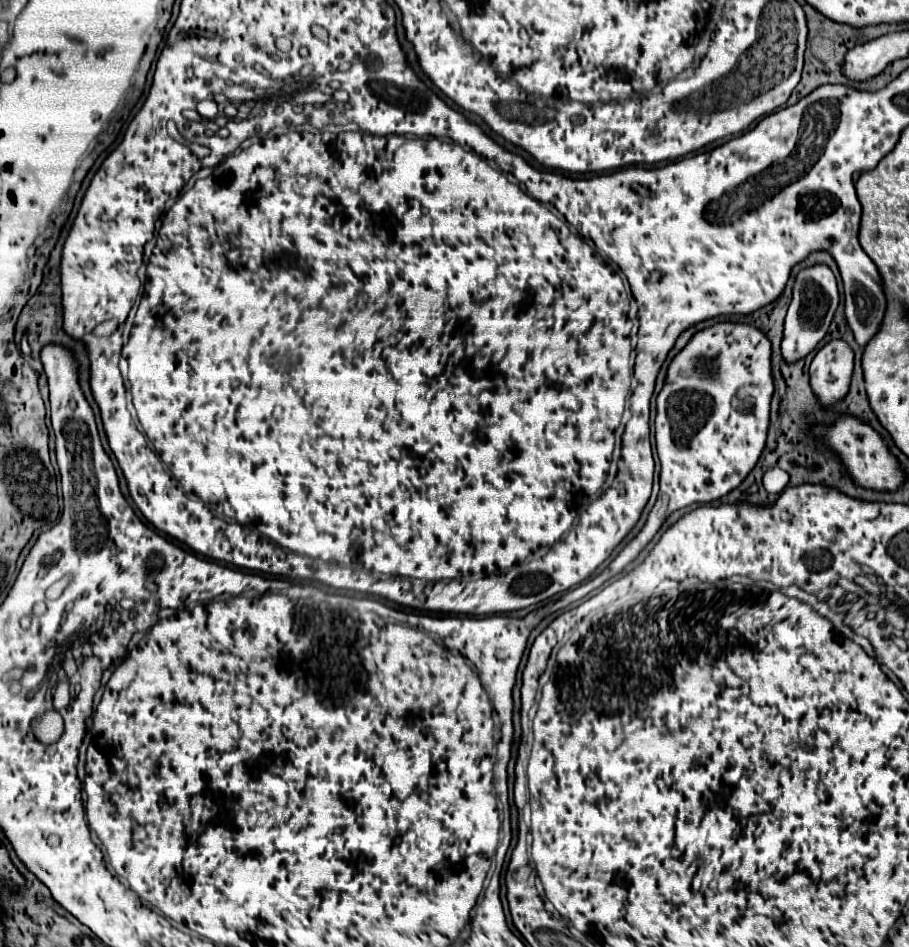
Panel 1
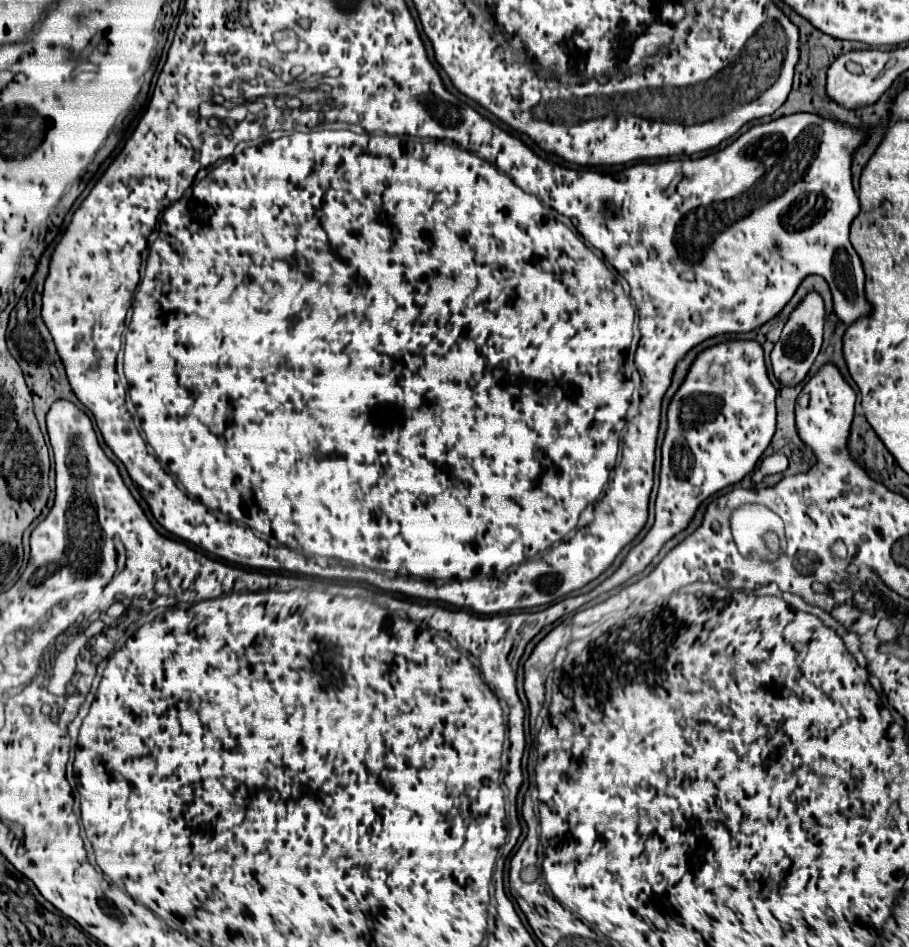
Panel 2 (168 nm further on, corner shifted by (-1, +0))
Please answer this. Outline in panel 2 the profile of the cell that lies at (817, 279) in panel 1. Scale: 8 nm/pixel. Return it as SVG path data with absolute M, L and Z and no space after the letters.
M810 293L794 309L788 323L784 325L780 341L774 345L774 349L770 353L772 371L774 371L774 377L780 381L780 385L792 387L792 385L798 385L798 383L804 381L804 377L812 369L814 359L816 359L818 351L820 351L822 327L824 327L824 301L822 301L822 297L818 293Z

